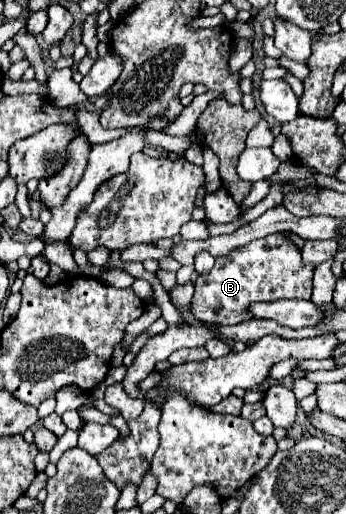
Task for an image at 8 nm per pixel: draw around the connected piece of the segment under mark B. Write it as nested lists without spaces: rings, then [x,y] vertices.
[[[282,234],[260,238],[216,258],[214,268],[208,274],[200,274],[194,284],[192,314],[204,322],[230,326],[254,318],[250,312],[252,302],[272,302],[282,298],[310,300],[314,268],[316,266],[302,262],[300,248],[290,238],[284,238]]]

